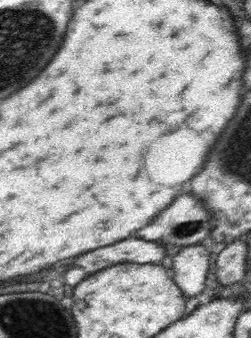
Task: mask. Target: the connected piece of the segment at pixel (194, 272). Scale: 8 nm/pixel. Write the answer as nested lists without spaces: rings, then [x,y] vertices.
[[[201,244],[183,247],[173,257],[171,276],[185,297],[200,297],[211,269],[209,251]]]

